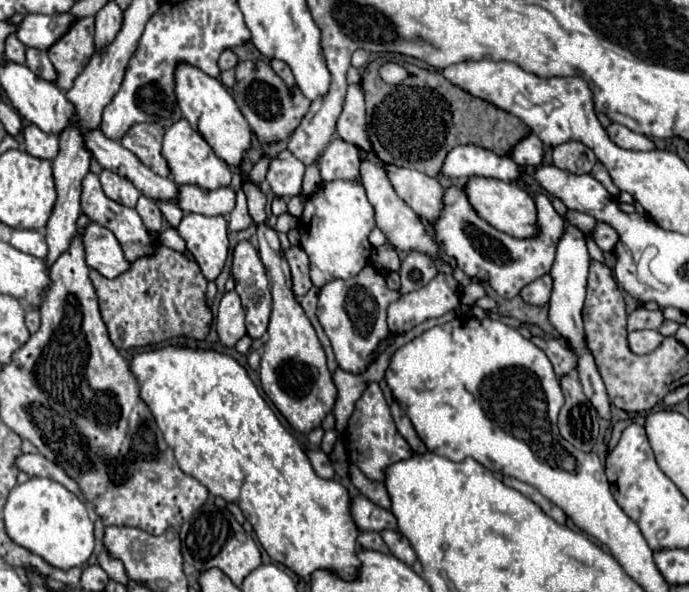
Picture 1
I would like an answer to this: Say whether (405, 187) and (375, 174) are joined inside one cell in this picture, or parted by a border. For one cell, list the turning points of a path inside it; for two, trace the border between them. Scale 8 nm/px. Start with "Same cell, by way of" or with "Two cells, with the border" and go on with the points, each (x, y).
Two cells, with the border (386, 165), (395, 192), (433, 230)

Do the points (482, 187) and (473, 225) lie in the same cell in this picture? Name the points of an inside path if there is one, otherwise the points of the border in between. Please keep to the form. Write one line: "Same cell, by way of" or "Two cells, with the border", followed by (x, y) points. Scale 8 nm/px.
Two cells, with the border (461, 184), (469, 204), (473, 206), (475, 212), (487, 224), (520, 240), (535, 240), (538, 234), (537, 209), (534, 197)

